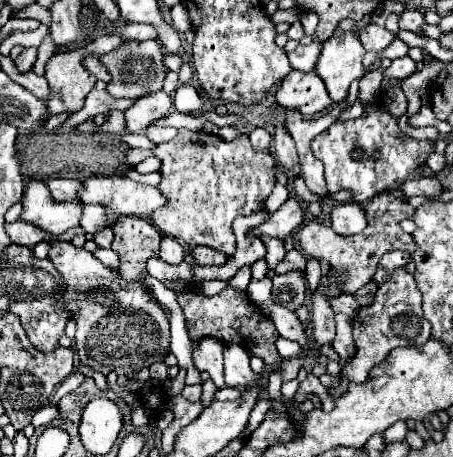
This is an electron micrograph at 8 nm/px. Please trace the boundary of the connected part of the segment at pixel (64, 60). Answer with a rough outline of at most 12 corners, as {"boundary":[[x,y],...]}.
{"boundary":[[59,52],[45,64],[49,114],[77,112],[95,78],[81,66],[87,54]]}

